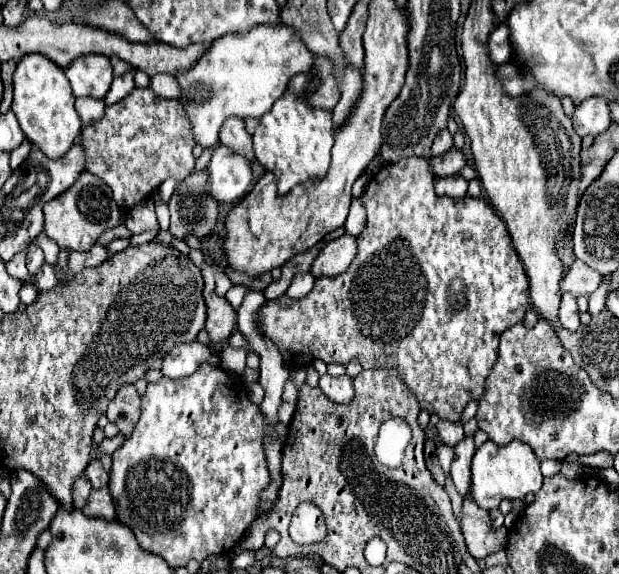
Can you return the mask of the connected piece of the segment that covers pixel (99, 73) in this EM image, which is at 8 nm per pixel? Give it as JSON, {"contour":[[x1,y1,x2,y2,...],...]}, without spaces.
{"contour":[[85,54,75,58,67,68,65,74,71,82,75,96,91,96,91,98,105,98,113,70,107,56,101,54]]}

